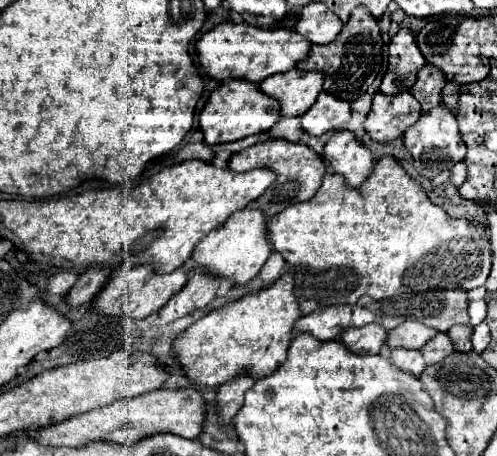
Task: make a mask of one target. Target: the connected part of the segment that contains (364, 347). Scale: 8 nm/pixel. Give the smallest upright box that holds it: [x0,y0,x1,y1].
[340,326,384,354]

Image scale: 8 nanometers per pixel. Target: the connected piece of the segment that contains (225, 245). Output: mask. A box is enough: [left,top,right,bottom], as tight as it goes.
[192,208,272,286]

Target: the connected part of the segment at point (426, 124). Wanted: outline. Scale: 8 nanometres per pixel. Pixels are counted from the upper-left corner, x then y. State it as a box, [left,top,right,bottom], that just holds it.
[404,104,466,180]

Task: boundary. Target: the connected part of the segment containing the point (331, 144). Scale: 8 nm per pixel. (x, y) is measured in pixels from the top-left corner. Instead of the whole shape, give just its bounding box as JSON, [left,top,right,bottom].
[322,130,374,188]

